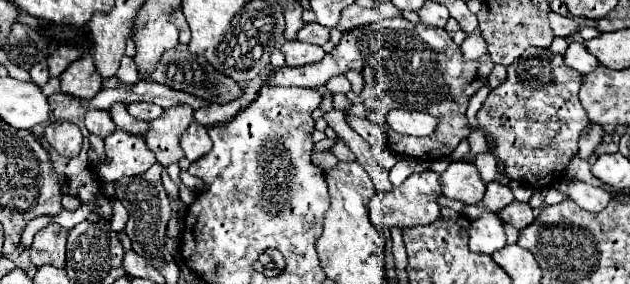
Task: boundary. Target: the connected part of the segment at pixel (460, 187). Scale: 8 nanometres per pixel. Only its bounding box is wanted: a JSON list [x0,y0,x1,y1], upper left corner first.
[439,162,485,204]

